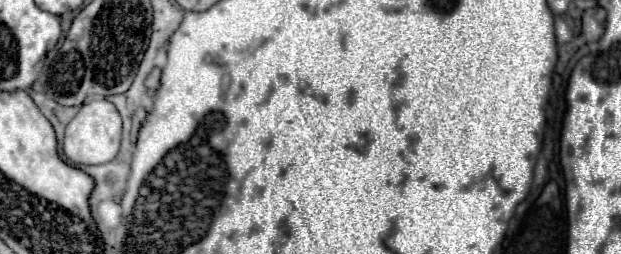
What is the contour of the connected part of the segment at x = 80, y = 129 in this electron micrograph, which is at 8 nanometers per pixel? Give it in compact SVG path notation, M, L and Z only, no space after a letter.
M106 98L84 102L80 112L66 126L64 154L78 166L104 164L104 162L114 160L114 156L118 154L120 136L122 136L122 120L120 120L120 114L112 102L108 102Z

